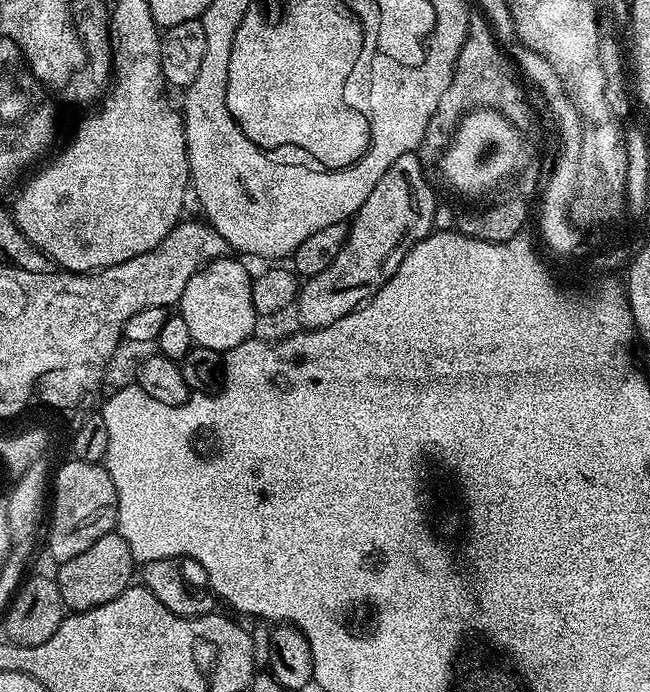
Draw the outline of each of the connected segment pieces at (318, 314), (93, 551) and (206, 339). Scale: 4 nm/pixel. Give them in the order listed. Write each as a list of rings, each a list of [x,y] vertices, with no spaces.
[[[404,157],[388,172],[384,181],[378,180],[378,186],[374,186],[370,198],[362,202],[362,206],[352,217],[348,237],[342,250],[338,250],[338,258],[334,258],[334,262],[330,262],[330,267],[322,270],[322,274],[307,277],[301,283],[294,305],[294,313],[296,312],[297,318],[304,323],[301,325],[305,329],[325,328],[338,318],[346,318],[346,314],[350,314],[360,305],[368,303],[372,295],[395,274],[398,266],[402,266],[402,258],[406,258],[413,246],[420,240],[425,240],[433,231],[435,208],[436,205],[433,204],[431,193],[420,177],[415,160]]]
[[[119,531],[107,532],[94,546],[82,550],[75,558],[63,561],[54,572],[58,590],[62,594],[65,609],[72,612],[85,612],[94,606],[102,606],[114,598],[118,598],[133,583],[132,571],[136,568],[136,560],[132,557],[133,545],[120,536]]]
[[[231,255],[210,262],[200,268],[186,282],[186,290],[182,290],[182,298],[178,305],[178,315],[186,318],[186,327],[190,329],[193,345],[218,353],[230,351],[234,346],[253,339],[258,323],[252,297],[253,273],[248,273],[245,261],[232,260]]]

